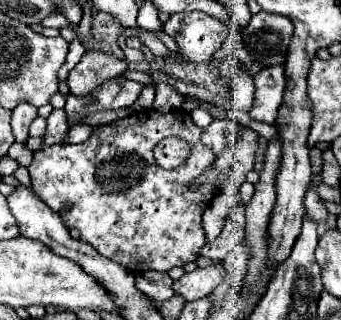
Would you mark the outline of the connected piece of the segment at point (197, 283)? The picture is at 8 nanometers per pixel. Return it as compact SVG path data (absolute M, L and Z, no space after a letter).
M224 261L212 263L210 267L196 269L192 273L184 273L178 281L174 281L174 291L180 293L186 301L196 301L208 297L224 279L228 271Z

